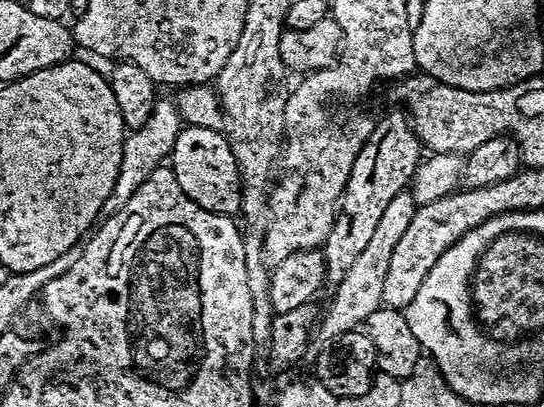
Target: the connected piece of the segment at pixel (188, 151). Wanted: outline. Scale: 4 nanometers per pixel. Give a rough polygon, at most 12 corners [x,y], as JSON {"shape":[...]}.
{"shape":[[184,125],[169,165],[189,200],[232,216],[243,179],[226,133]]}

